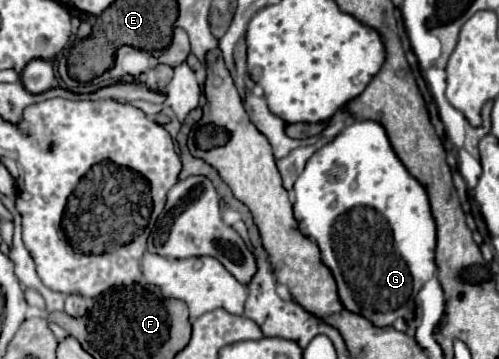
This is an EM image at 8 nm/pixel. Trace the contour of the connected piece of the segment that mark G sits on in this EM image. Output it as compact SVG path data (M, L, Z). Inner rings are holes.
M354 121L340 131L334 141L318 149L308 161L304 171L294 183L293 212L300 231L314 239L322 253L322 263L332 271L338 283L338 295L342 305L366 317L376 327L388 327L398 317L404 317L414 305L420 287L434 277L436 263L436 223L430 213L430 203L424 187L408 173L402 161L396 157L386 131L376 121ZM342 163L346 177L338 183L322 179L328 167Z

